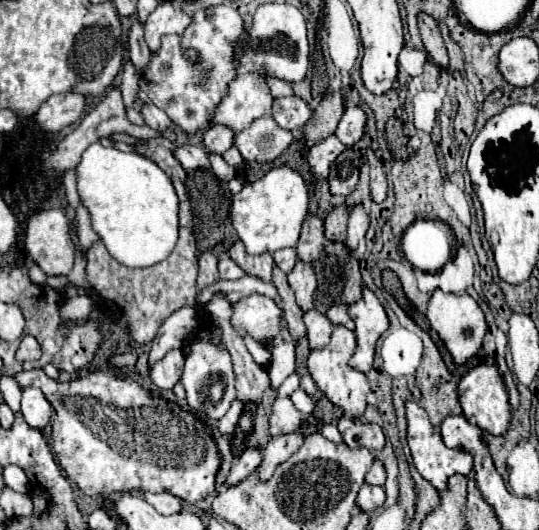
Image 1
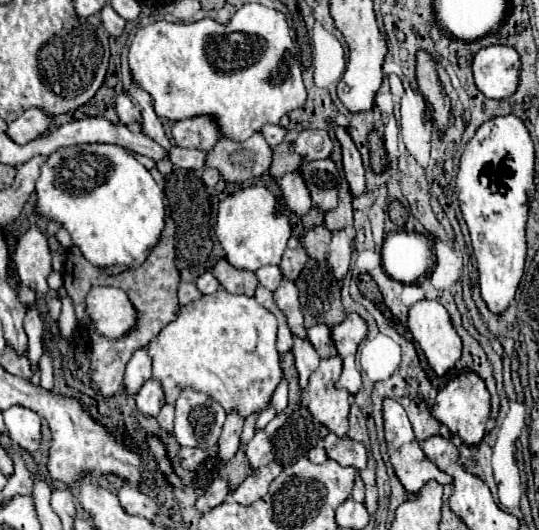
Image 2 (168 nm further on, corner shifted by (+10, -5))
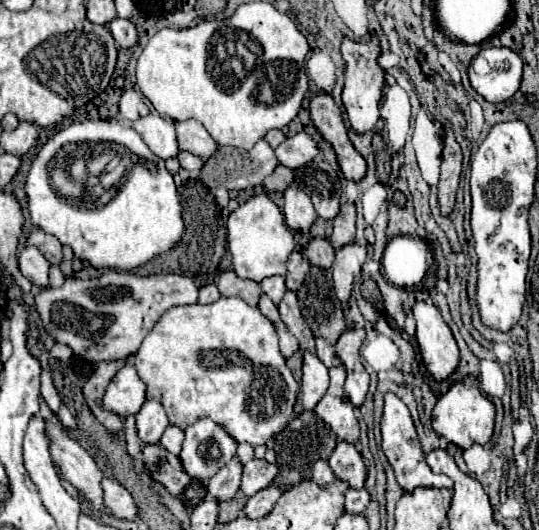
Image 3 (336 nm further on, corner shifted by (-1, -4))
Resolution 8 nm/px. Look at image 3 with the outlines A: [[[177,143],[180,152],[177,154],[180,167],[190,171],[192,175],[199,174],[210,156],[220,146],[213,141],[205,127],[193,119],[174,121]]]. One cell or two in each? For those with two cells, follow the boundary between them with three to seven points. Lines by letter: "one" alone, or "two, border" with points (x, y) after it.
A: two, border (180, 151), (186, 150), (195, 153), (204, 161)

